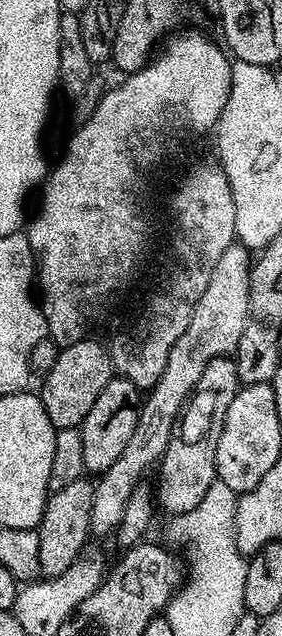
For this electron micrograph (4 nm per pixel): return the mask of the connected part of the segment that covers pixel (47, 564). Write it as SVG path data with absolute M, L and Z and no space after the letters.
M86 477L65 484L65 488L48 493L47 503L37 527L39 531L39 569L48 579L61 576L84 553L83 545L92 537L91 513L95 487Z

